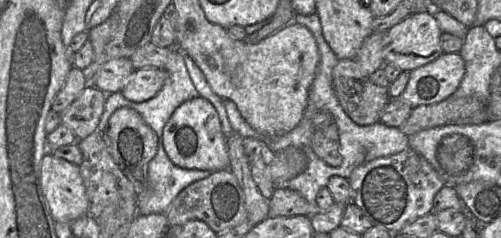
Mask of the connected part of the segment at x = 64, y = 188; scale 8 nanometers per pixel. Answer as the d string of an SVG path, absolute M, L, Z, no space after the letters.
M46 152L41 161L41 188L55 222L70 222L89 214L90 206L79 166Z

